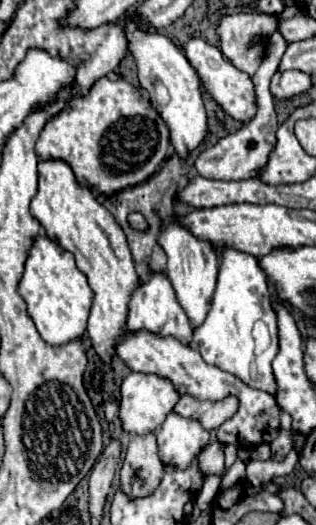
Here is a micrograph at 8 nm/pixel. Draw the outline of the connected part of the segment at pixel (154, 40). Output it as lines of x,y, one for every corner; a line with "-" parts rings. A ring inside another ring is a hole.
135,16
125,24
125,36
129,42
127,50
137,64
139,84
149,92
153,108
161,114
161,118
169,126
171,142
175,146
177,156
185,160
191,150
195,150
199,144
205,142
207,136
207,112
201,98
199,76
195,68
189,64
187,56
181,52
181,48
175,46
165,34
145,28
139,16

